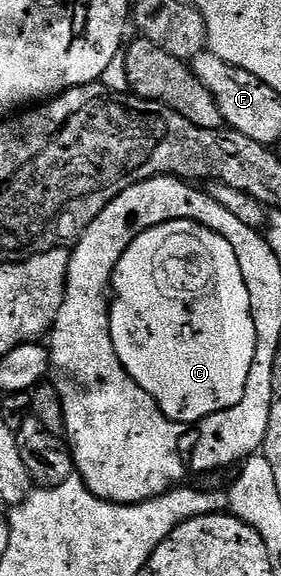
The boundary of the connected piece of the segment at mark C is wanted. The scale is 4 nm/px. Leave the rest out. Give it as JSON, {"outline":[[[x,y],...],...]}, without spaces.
{"outline":[[[160,218],[160,224],[152,222],[152,226],[136,230],[120,246],[120,254],[116,254],[112,270],[108,270],[108,282],[104,282],[104,326],[108,326],[108,346],[112,346],[116,366],[156,406],[156,414],[168,426],[200,430],[208,418],[220,418],[220,414],[236,410],[240,402],[248,402],[248,378],[252,378],[252,366],[256,366],[256,354],[260,354],[252,290],[244,282],[236,246],[224,234],[216,234],[212,226],[196,222],[196,218]]]}

